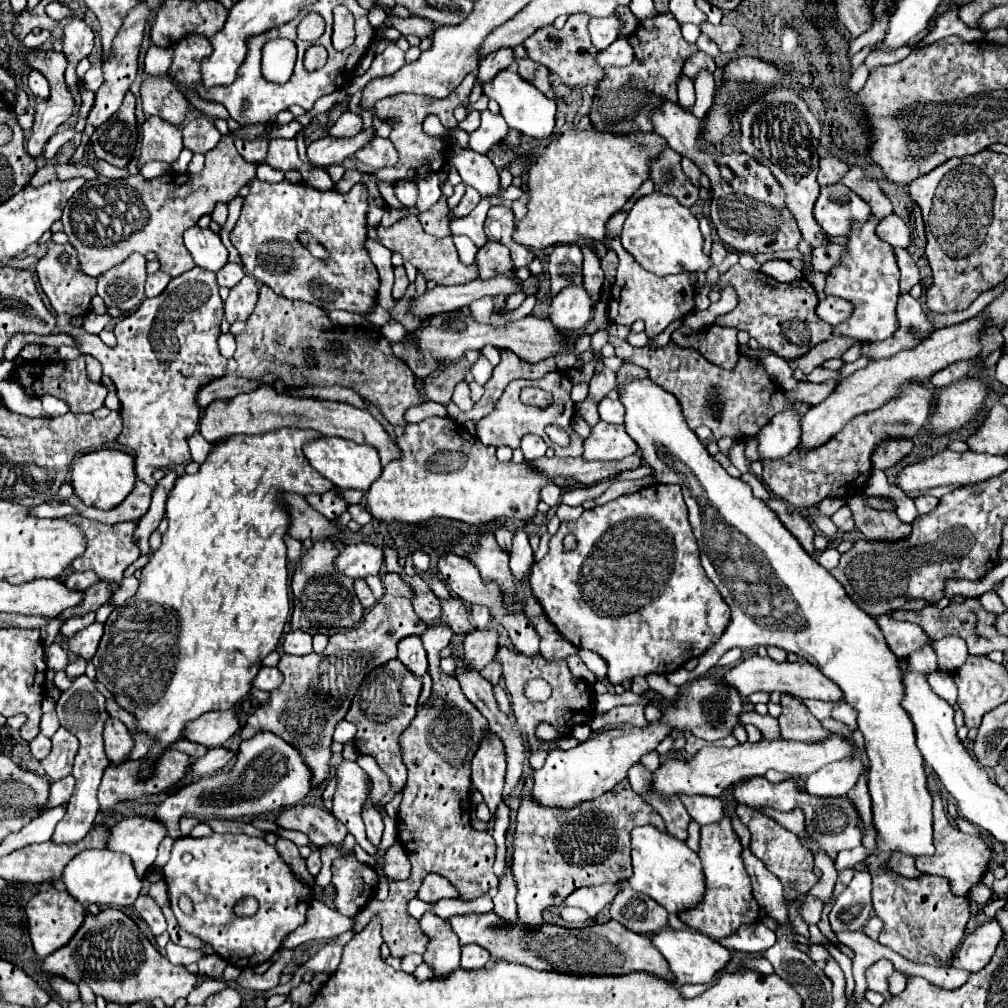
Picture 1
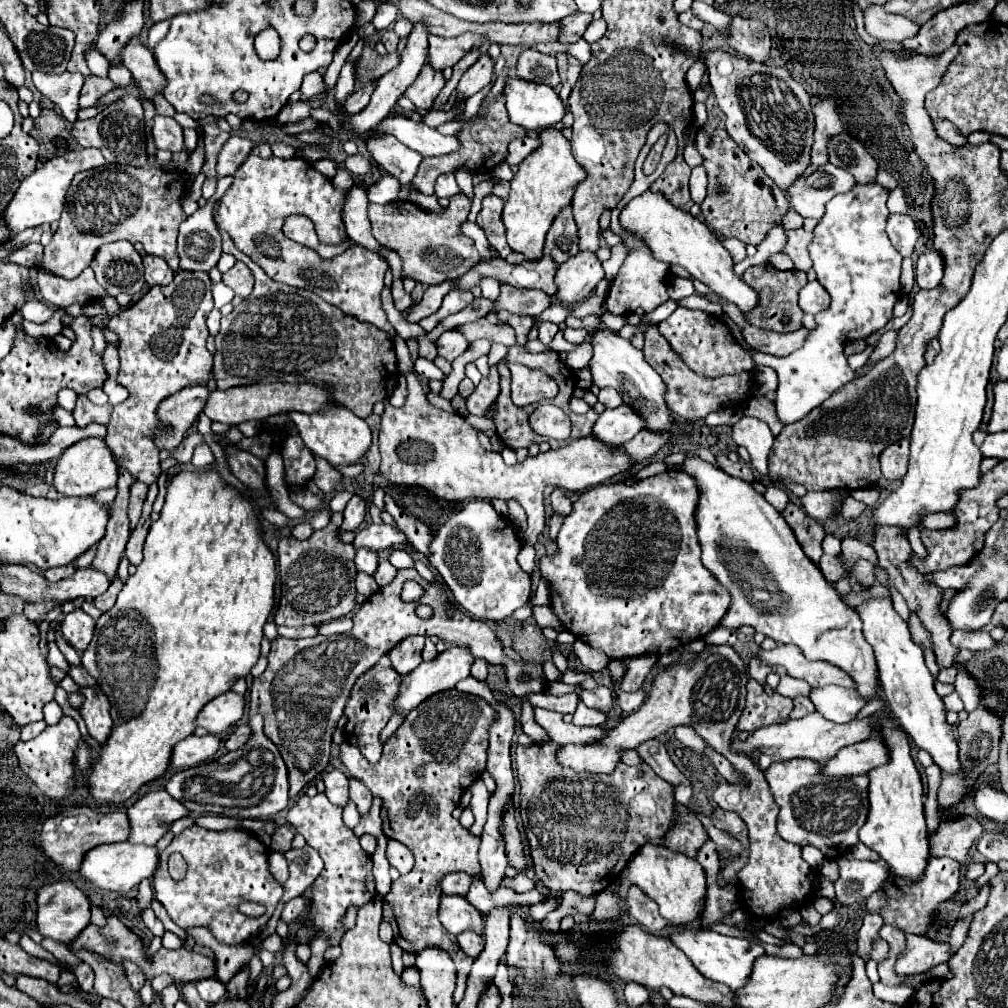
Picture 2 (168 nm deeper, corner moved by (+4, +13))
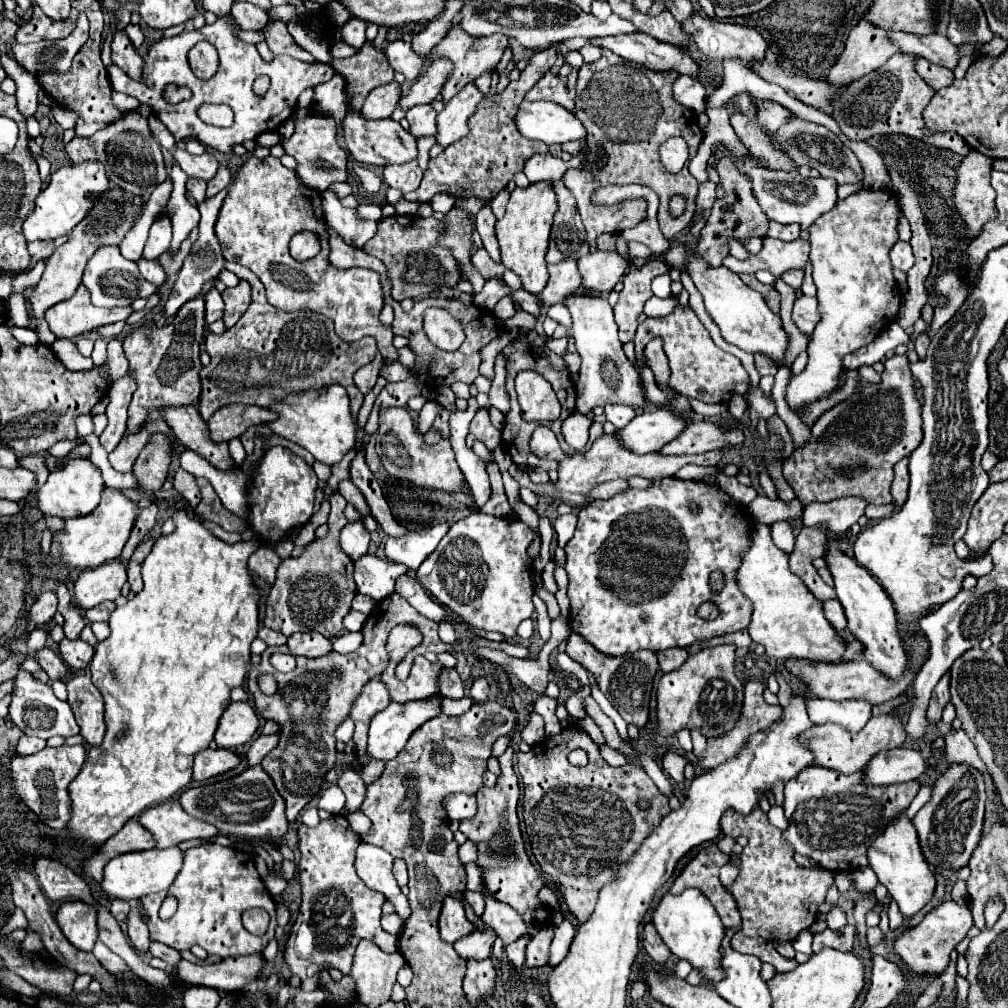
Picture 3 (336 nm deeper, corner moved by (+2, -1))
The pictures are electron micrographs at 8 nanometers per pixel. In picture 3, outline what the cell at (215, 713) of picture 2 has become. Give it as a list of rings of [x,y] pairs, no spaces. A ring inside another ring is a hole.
[[[232,702],[218,724],[216,744],[218,748],[236,748],[244,746],[260,728],[260,718],[248,702]]]

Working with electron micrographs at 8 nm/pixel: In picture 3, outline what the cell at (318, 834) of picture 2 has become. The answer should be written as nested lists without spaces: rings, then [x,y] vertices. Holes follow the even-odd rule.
[[[344,816],[322,820],[316,828],[302,826],[298,830],[300,836],[300,862],[298,862],[298,878],[302,886],[302,904],[296,924],[306,922],[316,934],[316,946],[310,958],[298,958],[292,940],[288,942],[284,954],[290,964],[292,974],[300,976],[302,986],[308,990],[316,990],[320,986],[320,972],[328,968],[338,968],[342,974],[350,974],[354,962],[354,950],[360,940],[372,938],[372,942],[392,954],[398,950],[398,936],[392,936],[380,928],[380,908],[384,904],[384,896],[380,892],[370,890],[360,882],[354,856],[360,844],[360,836],[350,828]]]

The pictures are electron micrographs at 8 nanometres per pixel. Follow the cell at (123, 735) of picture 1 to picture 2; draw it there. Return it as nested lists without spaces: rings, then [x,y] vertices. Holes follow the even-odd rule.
[[[82,688],[82,692],[86,696],[86,702],[82,704],[80,714],[86,722],[88,734],[104,744],[114,728],[114,720],[110,716],[110,702],[100,688]]]

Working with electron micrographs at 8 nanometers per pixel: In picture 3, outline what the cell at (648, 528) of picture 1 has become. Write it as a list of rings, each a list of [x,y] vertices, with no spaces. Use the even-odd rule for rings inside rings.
[[[676,476],[652,480],[652,486],[646,488],[646,490],[628,488],[628,490],[612,496],[610,500],[594,500],[594,502],[586,504],[578,512],[576,534],[574,534],[574,538],[566,546],[566,572],[568,572],[568,580],[570,580],[570,584],[568,584],[568,598],[570,598],[570,628],[572,628],[572,632],[584,636],[602,654],[624,656],[624,654],[634,654],[634,652],[644,650],[644,648],[648,648],[652,652],[660,652],[660,650],[666,650],[666,648],[688,648],[696,640],[710,640],[714,636],[722,636],[722,634],[730,634],[730,632],[738,632],[738,630],[748,628],[750,616],[752,616],[752,602],[748,598],[744,598],[744,594],[740,592],[740,588],[736,584],[736,570],[740,568],[740,562],[742,562],[744,554],[752,546],[752,528],[754,528],[754,520],[750,516],[748,506],[736,502],[718,484],[706,484],[702,480],[680,480]],[[690,500],[694,500],[700,506],[700,512],[692,512],[690,510]],[[718,568],[724,570],[726,584],[724,584],[724,590],[720,594],[712,594],[708,578],[710,578],[710,572],[714,572]],[[702,602],[714,602],[716,608],[720,610],[720,614],[714,620],[698,618],[696,610],[698,610],[698,606]],[[640,614],[646,614],[648,620],[642,620]]]

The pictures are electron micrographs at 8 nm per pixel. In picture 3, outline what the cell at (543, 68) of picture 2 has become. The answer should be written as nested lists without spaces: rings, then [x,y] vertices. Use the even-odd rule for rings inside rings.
[[[546,72],[526,94],[526,100],[550,100],[568,110],[574,110],[574,100],[568,94],[566,84],[552,72]]]

